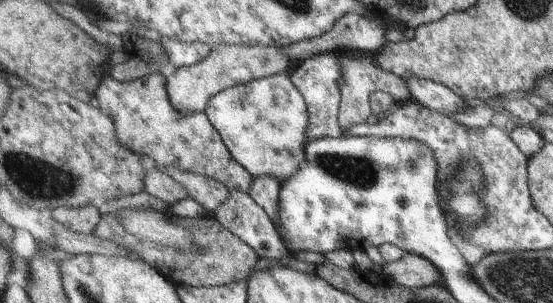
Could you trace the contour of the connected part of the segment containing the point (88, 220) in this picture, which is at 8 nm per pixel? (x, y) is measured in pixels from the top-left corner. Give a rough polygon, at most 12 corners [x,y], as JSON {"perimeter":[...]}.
{"perimeter":[[100,206],[61,207],[57,221],[67,229],[94,235]]}

